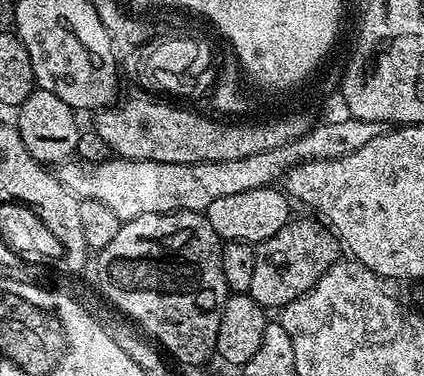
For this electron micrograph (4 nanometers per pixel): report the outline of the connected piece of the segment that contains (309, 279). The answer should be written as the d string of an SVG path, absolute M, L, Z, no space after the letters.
M289 219L288 224L282 226L282 230L278 230L278 234L274 234L274 238L266 238L266 242L262 242L256 248L254 278L250 282L250 290L247 295L252 296L254 302L258 302L261 308L279 310L284 305L294 302L294 298L306 294L320 281L322 274L326 274L326 270L330 270L330 266L341 259L342 245L340 241L323 223L320 224L315 224L312 220Z

